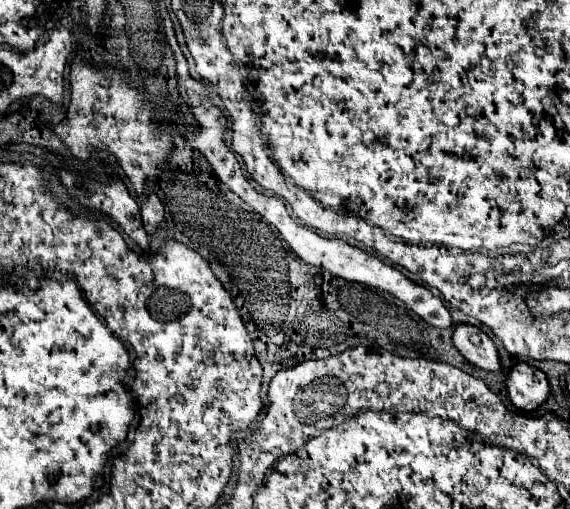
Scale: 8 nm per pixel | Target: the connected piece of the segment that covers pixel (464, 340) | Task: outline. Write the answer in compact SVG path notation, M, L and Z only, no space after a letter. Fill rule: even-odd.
M470 324L454 326L452 344L470 364L482 370L500 372L500 358L496 346L478 326L470 326Z

